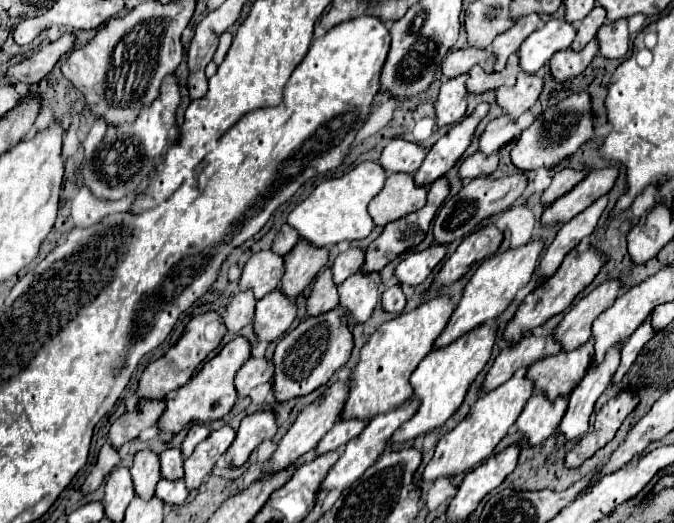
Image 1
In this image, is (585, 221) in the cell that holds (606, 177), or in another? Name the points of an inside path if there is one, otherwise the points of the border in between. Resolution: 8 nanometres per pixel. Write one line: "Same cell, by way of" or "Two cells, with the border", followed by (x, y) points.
Two cells, with the border (563, 223), (572, 220), (574, 216), (586, 210), (598, 198), (608, 193)

